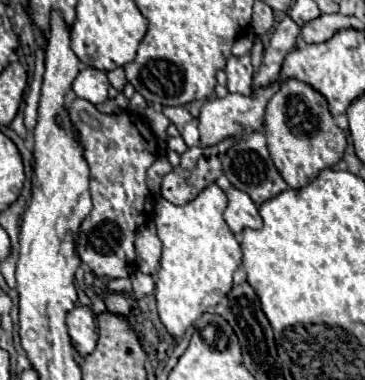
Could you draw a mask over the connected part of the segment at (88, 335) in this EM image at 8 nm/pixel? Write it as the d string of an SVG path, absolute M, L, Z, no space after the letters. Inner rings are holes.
M75 307L67 315L67 327L69 327L69 337L71 345L75 347L79 357L87 357L89 353L95 351L97 345L97 323L95 323L95 313L91 307Z

